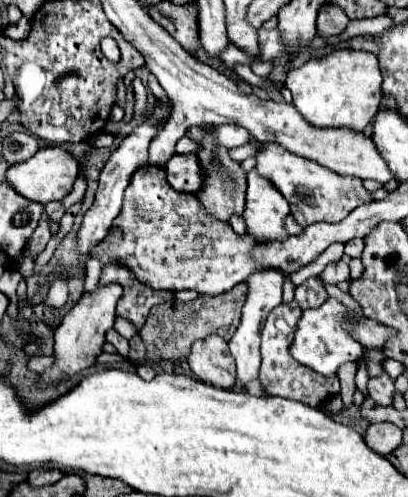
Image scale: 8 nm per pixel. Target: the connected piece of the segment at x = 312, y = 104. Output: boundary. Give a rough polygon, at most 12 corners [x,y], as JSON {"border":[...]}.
{"border":[[336,50],[286,74],[314,128],[362,132],[382,104],[372,52]]}

